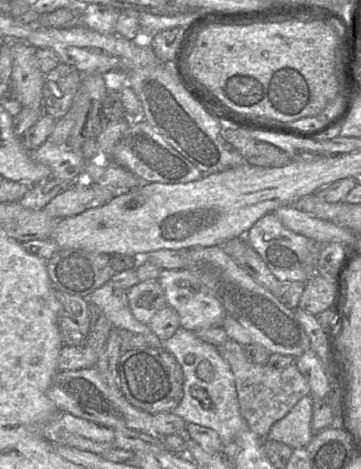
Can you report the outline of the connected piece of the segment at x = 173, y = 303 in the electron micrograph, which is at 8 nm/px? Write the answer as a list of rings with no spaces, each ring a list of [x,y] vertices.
[[[162,269],[157,281],[164,291],[167,305],[178,313],[180,327],[195,332],[201,328],[221,326],[224,319],[221,302],[192,272],[185,269]]]

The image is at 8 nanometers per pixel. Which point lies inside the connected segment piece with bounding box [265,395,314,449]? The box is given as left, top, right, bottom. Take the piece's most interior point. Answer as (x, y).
(294, 429)

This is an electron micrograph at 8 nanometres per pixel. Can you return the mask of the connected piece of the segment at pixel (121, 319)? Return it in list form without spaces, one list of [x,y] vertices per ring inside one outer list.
[[[109,280],[84,299],[100,307],[113,328],[143,335],[149,347],[162,347],[163,341],[151,332],[147,324],[135,319],[131,313],[127,290],[116,287]]]

